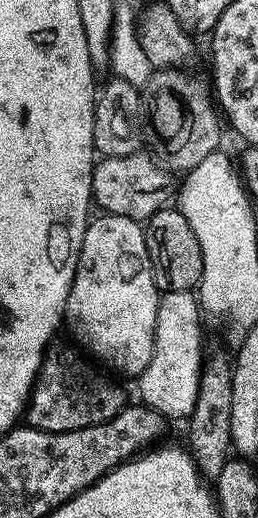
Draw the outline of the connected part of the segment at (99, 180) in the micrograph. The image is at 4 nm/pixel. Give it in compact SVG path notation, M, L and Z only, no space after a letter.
M140 150L124 156L104 156L96 163L91 195L94 203L103 207L100 209L104 213L145 222L153 213L160 212L165 207L170 196L172 199L172 173L154 155L146 156L145 153L146 151Z

